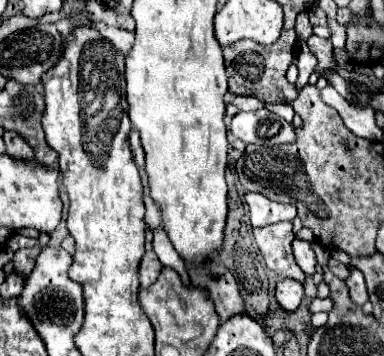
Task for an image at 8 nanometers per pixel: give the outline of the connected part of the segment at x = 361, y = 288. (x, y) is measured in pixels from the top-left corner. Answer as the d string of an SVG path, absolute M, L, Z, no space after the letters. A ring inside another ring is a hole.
M350 266L350 276L346 280L348 288L350 288L350 298L354 304L362 306L366 300L368 300L368 292L366 292L366 280L364 280L364 274L360 270L354 270Z

